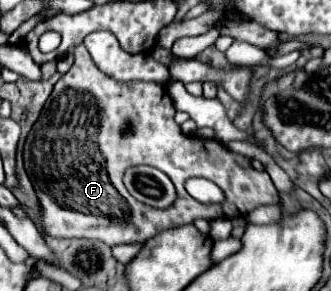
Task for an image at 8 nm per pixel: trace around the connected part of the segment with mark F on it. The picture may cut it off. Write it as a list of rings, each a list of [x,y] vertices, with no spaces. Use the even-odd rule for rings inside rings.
[[[78,45],[74,51],[74,65],[62,79],[56,83],[50,99],[40,113],[40,119],[32,127],[24,146],[24,161],[30,177],[34,179],[36,193],[42,201],[44,215],[42,223],[50,235],[56,237],[84,237],[84,239],[100,239],[106,245],[122,245],[122,243],[146,243],[156,237],[160,231],[174,229],[178,225],[192,225],[196,219],[236,219],[246,217],[260,205],[278,203],[280,195],[266,171],[256,171],[252,167],[252,159],[240,153],[226,149],[216,139],[204,139],[186,135],[180,125],[174,121],[174,103],[166,89],[156,83],[140,83],[140,85],[120,85],[112,81],[106,73],[102,73],[92,61],[90,53],[84,45]],[[124,125],[130,125],[130,135],[122,135]],[[134,165],[152,165],[162,169],[176,185],[178,199],[168,209],[148,209],[148,205],[136,201],[128,189],[124,187],[124,173]],[[190,177],[206,177],[220,185],[226,195],[226,201],[220,207],[196,207],[196,199],[190,197],[184,183]]]

